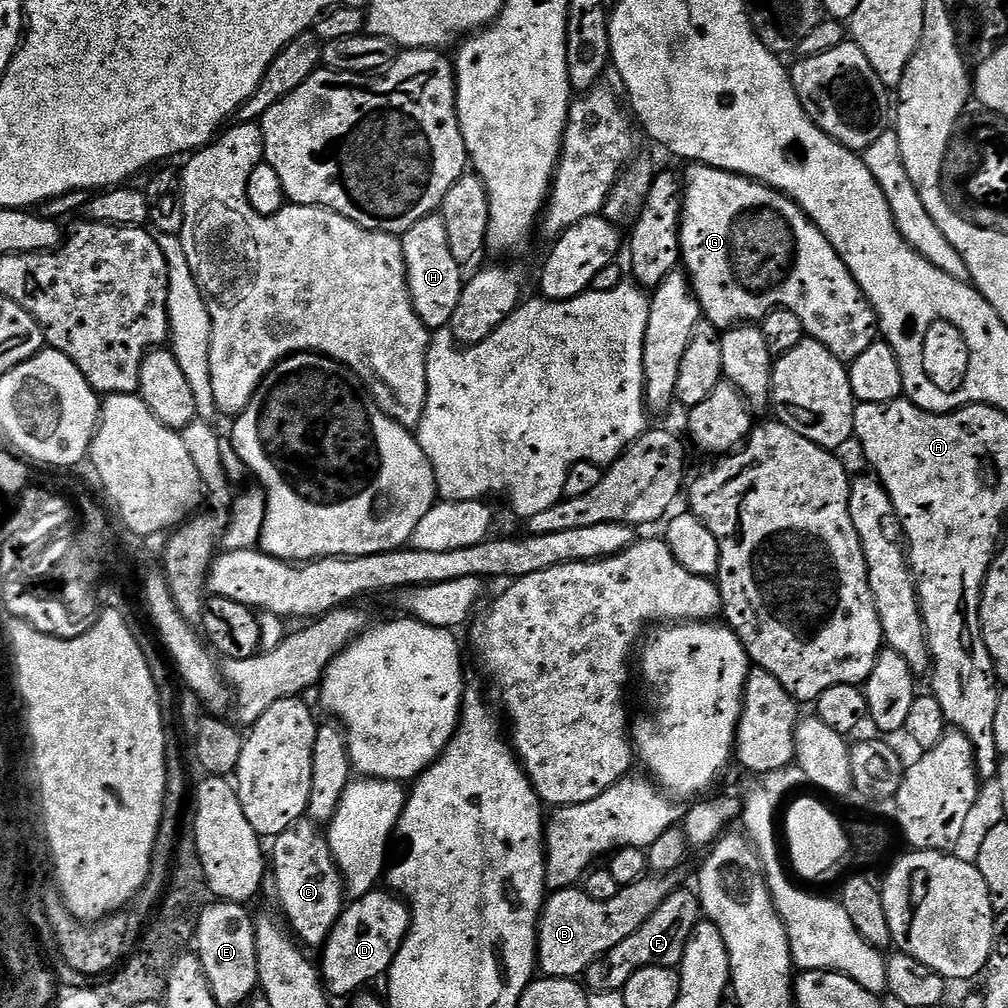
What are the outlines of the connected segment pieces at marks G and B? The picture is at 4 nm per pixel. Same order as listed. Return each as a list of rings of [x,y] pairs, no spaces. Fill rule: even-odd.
[[[689,163],[685,172],[682,172],[682,199],[684,208],[680,212],[680,258],[683,271],[688,273],[688,278],[692,282],[692,290],[696,294],[696,300],[700,303],[700,310],[703,319],[712,323],[715,328],[727,330],[737,326],[747,325],[749,322],[759,322],[764,317],[769,316],[773,310],[783,310],[798,314],[802,321],[805,333],[811,339],[822,342],[830,354],[834,354],[838,359],[851,362],[866,350],[878,338],[878,325],[876,323],[876,312],[870,306],[870,302],[864,297],[864,291],[858,286],[858,282],[850,274],[850,270],[842,262],[842,258],[830,246],[830,242],[818,230],[818,226],[807,214],[802,211],[791,198],[783,196],[780,192],[775,192],[773,188],[759,184],[756,180],[751,180],[749,176],[739,176],[726,170],[711,168],[705,164]]]
[[[648,874],[621,887],[614,898],[598,902],[586,895],[583,887],[573,886],[552,892],[544,901],[544,911],[536,930],[536,958],[538,968],[545,977],[583,977],[584,971],[602,954],[614,950],[618,942],[626,942],[671,892],[678,887],[672,874]]]

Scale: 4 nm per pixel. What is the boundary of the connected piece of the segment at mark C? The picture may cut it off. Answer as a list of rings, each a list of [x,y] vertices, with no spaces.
[[[305,818],[282,830],[271,844],[270,880],[276,883],[276,896],[284,907],[287,927],[300,935],[301,945],[319,949],[346,907],[344,878],[332,857],[328,837],[318,824]]]

